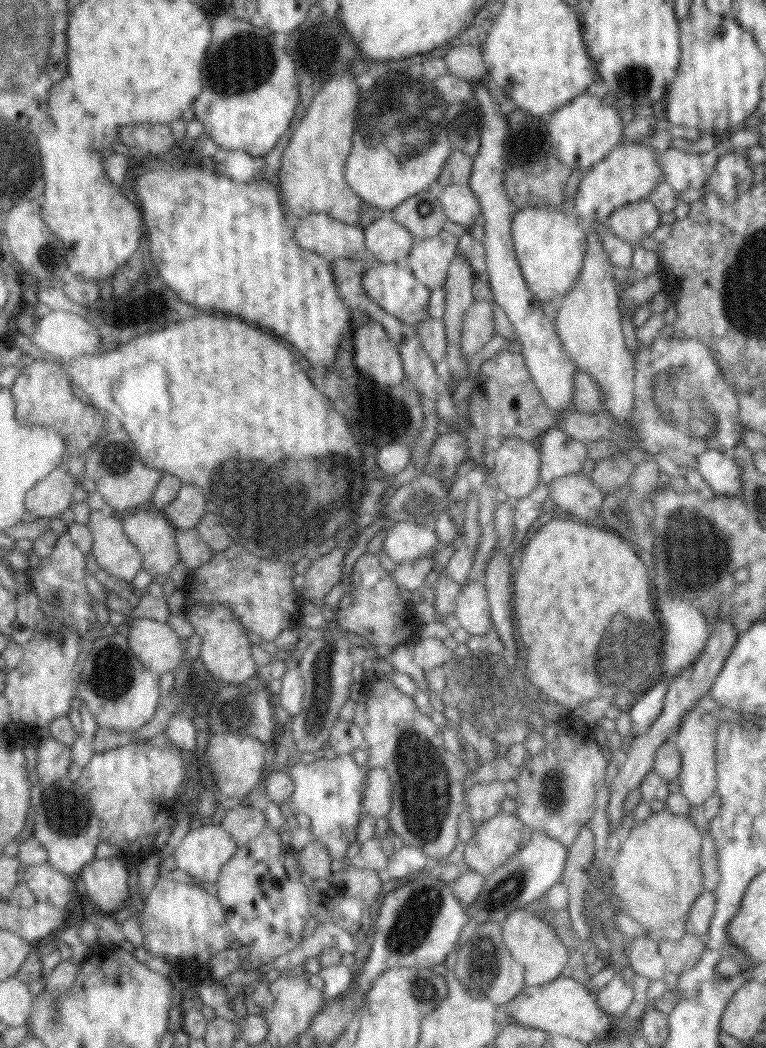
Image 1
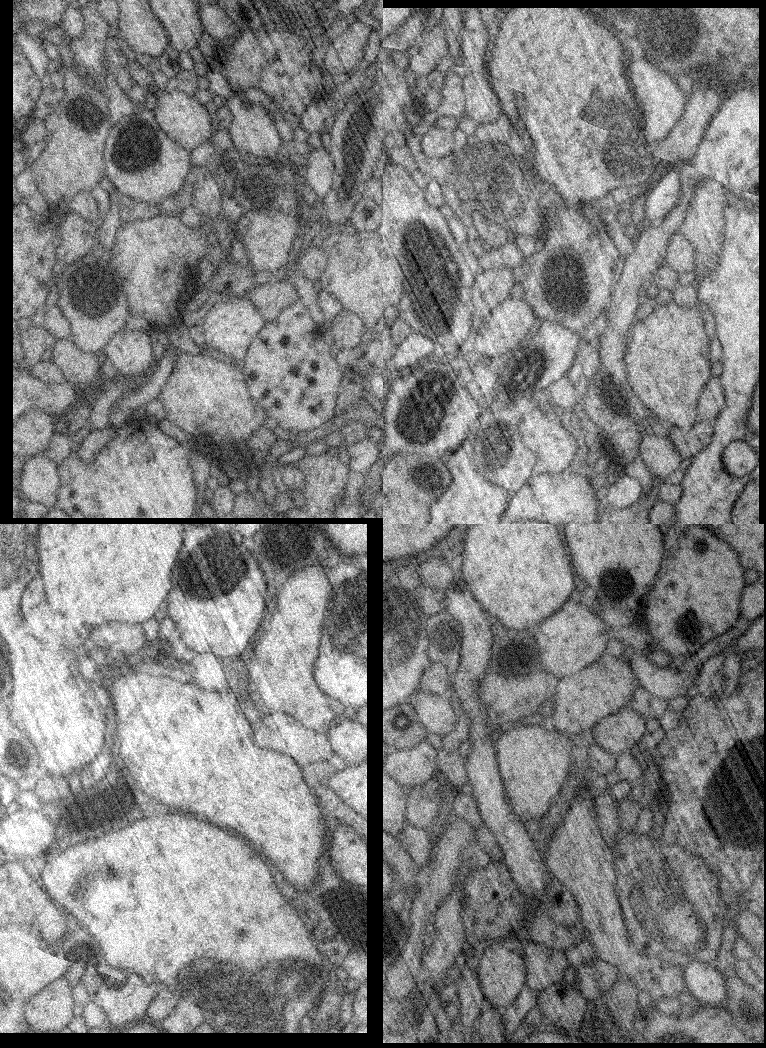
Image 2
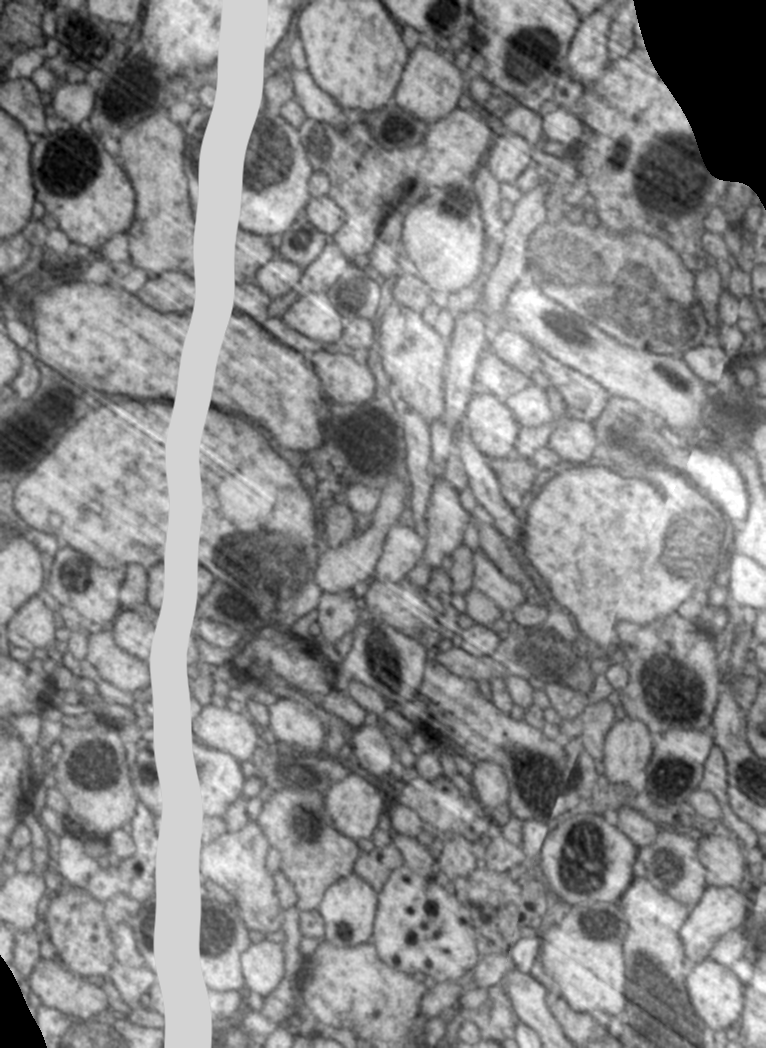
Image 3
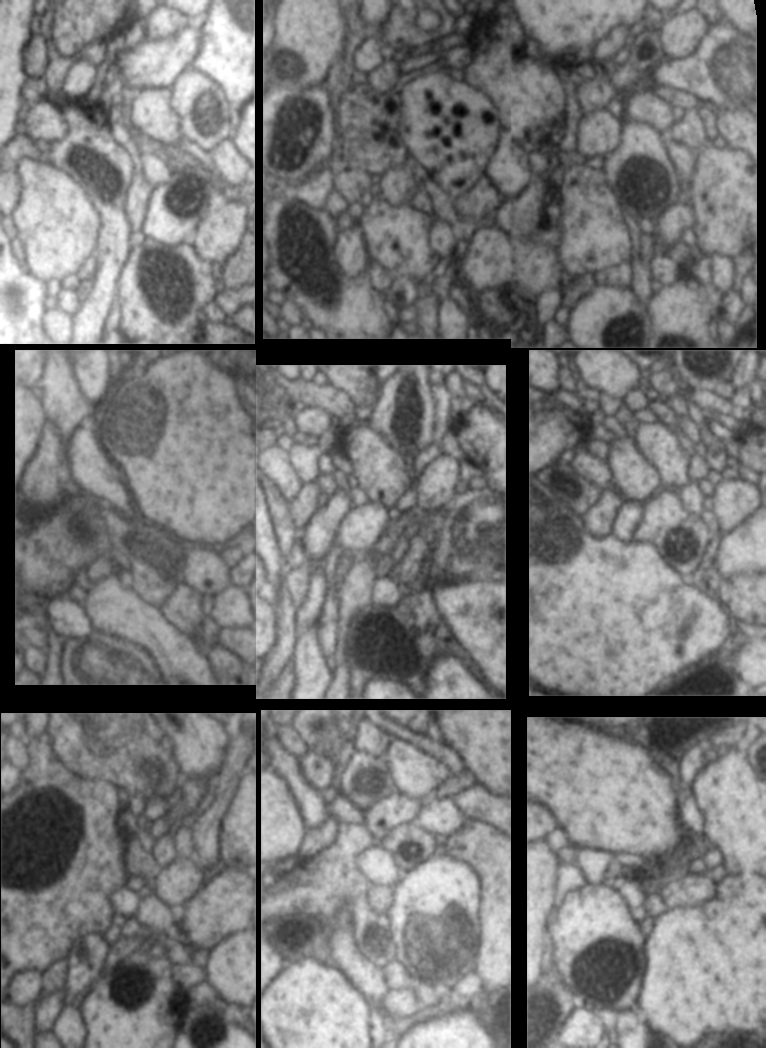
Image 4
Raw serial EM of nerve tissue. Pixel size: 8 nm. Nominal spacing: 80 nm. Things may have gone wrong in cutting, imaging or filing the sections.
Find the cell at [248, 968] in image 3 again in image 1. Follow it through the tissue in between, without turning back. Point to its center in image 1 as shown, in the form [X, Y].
[107, 882]

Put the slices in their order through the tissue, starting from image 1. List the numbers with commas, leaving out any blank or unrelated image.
1, 2, 4, 3

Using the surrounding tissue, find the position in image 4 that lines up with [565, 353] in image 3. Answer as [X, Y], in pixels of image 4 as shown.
[190, 656]

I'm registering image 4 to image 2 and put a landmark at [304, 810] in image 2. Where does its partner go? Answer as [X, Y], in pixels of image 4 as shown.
[469, 741]

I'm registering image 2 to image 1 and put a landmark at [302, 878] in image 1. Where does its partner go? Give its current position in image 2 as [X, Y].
[330, 354]

